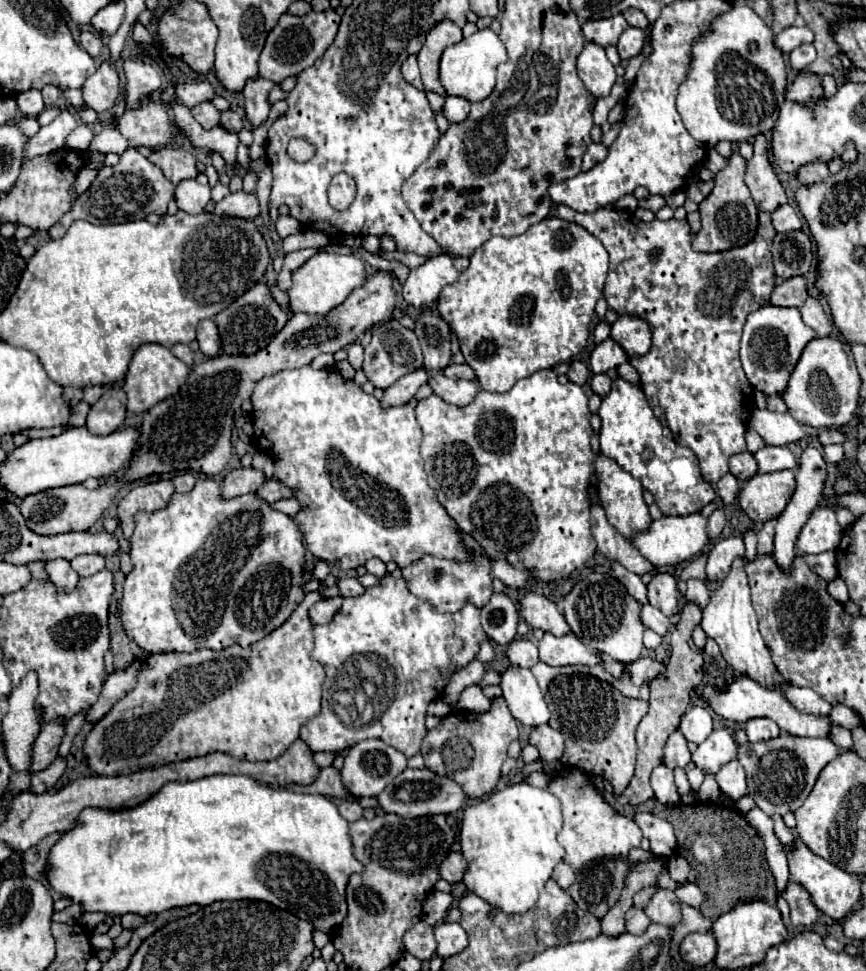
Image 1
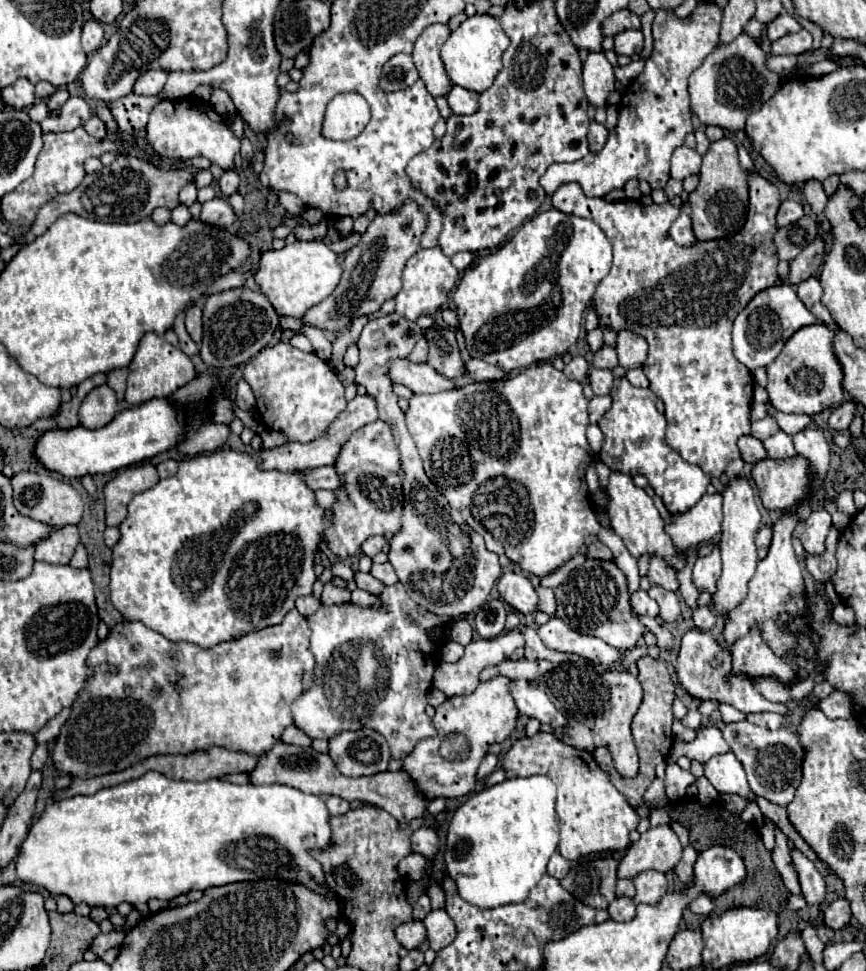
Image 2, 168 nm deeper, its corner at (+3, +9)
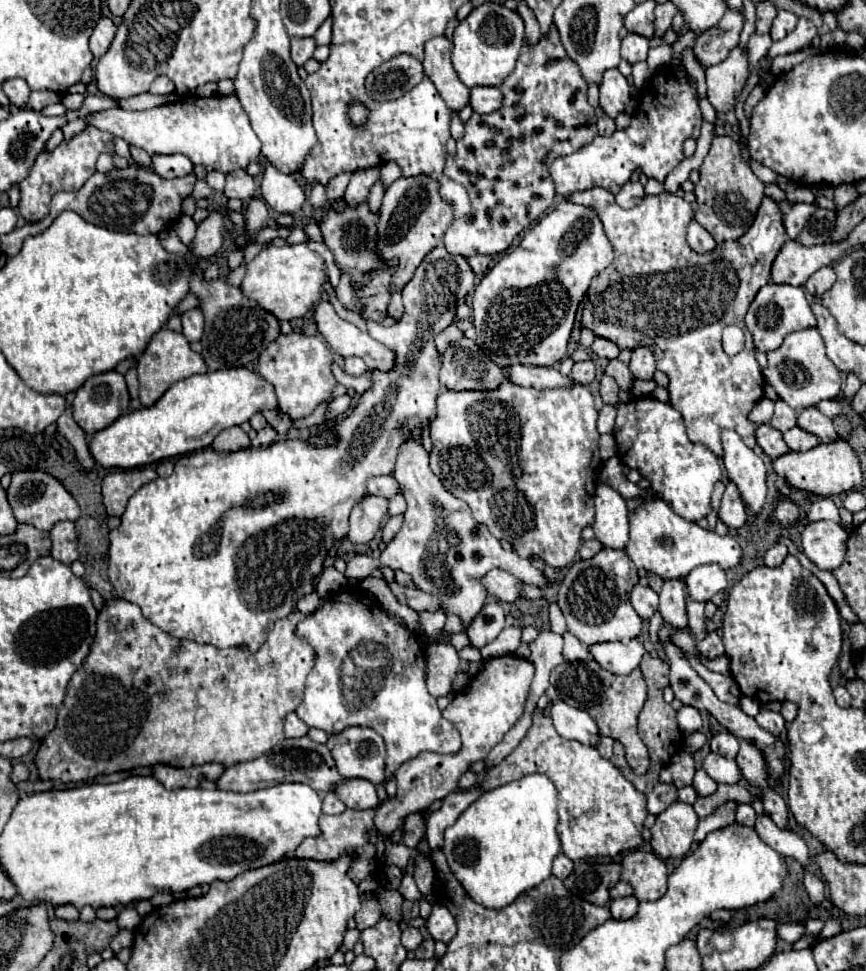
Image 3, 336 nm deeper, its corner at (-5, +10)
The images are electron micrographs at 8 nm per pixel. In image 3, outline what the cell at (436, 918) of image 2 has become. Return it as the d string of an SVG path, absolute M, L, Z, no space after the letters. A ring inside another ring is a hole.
M440 904L432 906L432 914L426 920L426 928L434 940L442 940L446 944L456 936L456 920L448 912L448 908Z

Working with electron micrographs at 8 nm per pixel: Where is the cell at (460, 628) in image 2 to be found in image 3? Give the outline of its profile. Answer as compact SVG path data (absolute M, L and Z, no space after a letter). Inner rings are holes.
M446 614L446 624L444 624L442 634L456 634L456 632L460 632L462 628L464 628L464 626L462 626L462 620L460 620L458 616Z

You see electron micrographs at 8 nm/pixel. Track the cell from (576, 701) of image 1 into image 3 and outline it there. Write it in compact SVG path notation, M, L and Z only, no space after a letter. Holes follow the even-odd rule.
M584 660L584 662L564 662L556 666L550 674L554 688L558 690L560 700L566 704L580 708L588 712L600 728L602 736L610 736L614 740L620 740L626 748L626 760L632 766L634 772L644 774L650 766L648 748L640 740L636 732L636 718L644 706L646 700L646 682L642 678L640 668L632 670L628 676L618 676L608 670L604 670L600 664L596 666L596 660Z

